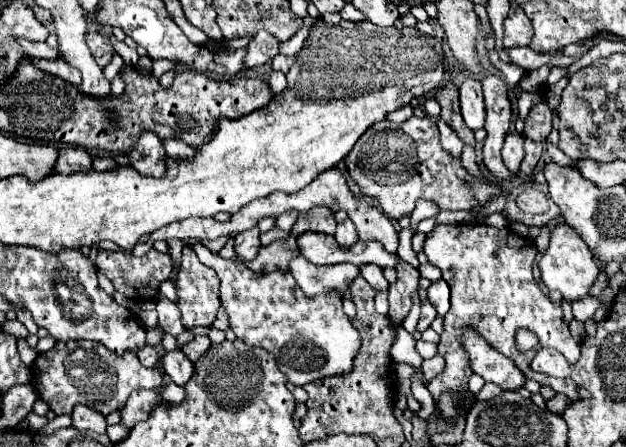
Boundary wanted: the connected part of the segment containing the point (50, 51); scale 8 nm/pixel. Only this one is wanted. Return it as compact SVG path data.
M20 40L20 44L24 46L24 50L30 54L30 58L46 58L46 60L56 60L60 54L56 48L48 46L46 42L28 42L28 40Z

